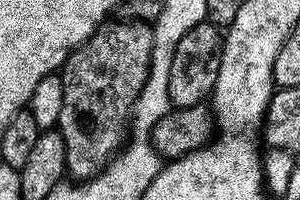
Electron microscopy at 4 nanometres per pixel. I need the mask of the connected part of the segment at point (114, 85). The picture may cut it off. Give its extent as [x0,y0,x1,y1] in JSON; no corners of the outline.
[57,20,154,180]

